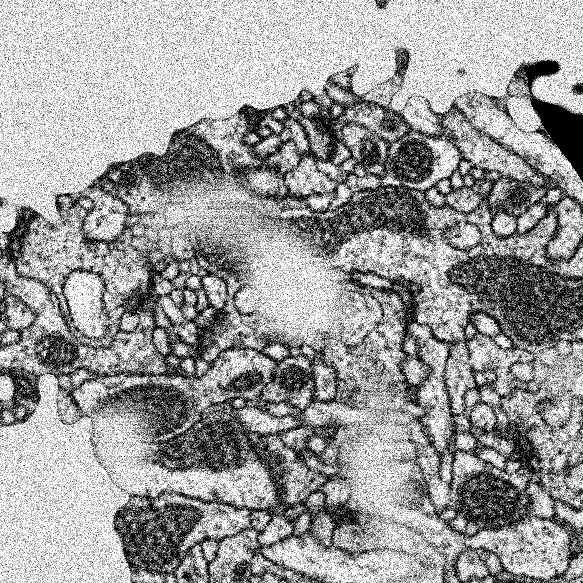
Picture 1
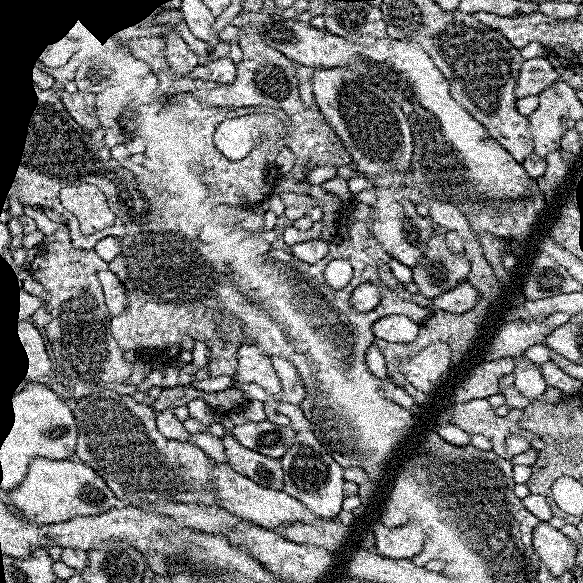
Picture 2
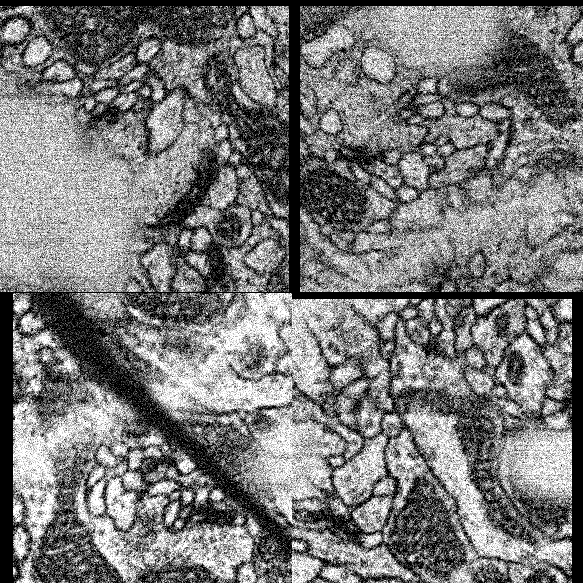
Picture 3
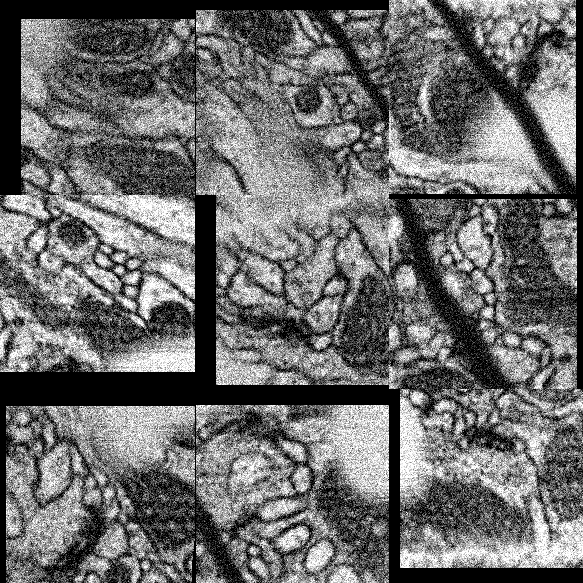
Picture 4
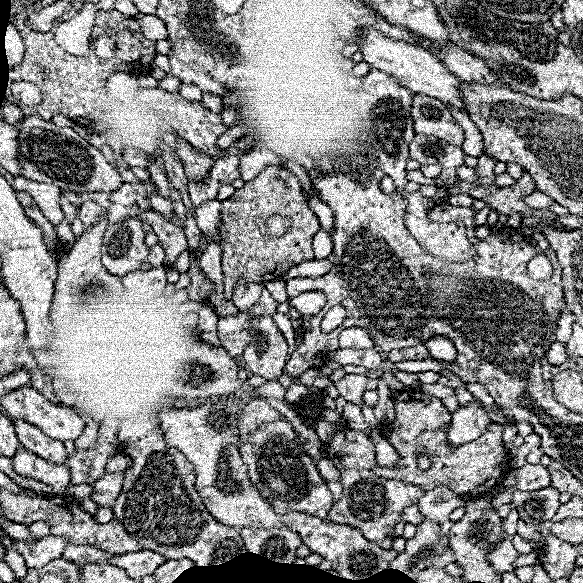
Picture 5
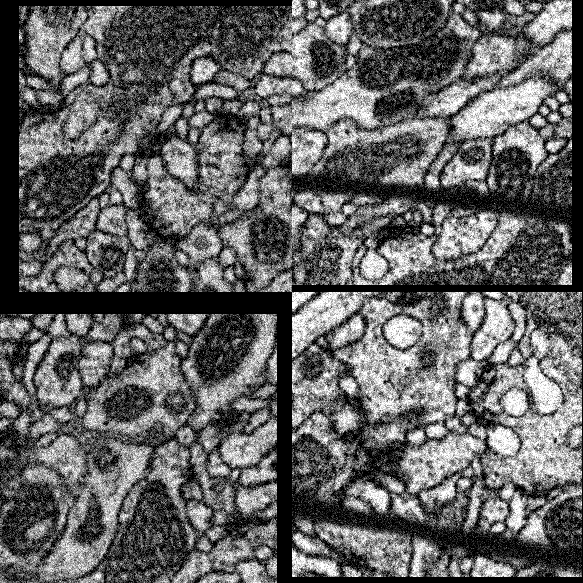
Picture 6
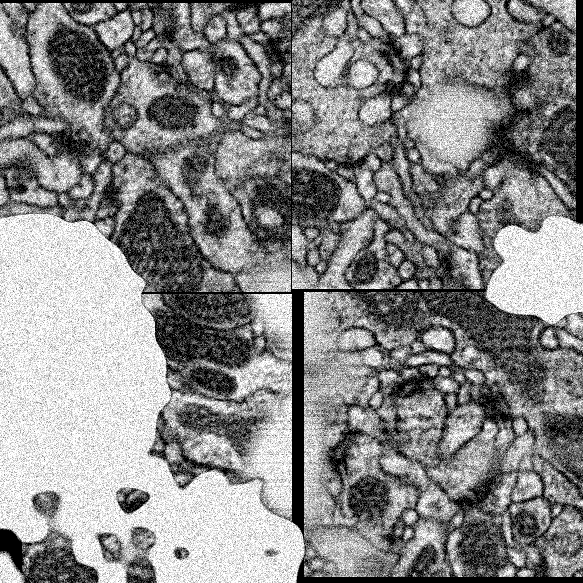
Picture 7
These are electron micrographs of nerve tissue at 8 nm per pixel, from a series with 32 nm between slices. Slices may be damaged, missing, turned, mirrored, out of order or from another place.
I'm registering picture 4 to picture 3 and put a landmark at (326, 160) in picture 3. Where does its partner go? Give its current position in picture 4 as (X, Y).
(439, 360)

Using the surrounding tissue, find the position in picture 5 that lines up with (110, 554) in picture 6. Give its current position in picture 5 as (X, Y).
(200, 509)

